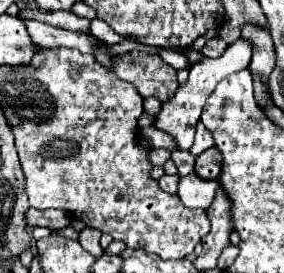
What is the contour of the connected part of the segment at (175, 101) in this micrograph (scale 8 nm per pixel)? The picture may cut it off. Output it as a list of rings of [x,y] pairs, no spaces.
[[[237,40],[235,44],[231,44],[223,56],[219,58],[203,58],[199,64],[195,64],[189,70],[189,78],[185,84],[181,84],[175,94],[161,104],[161,112],[155,116],[155,128],[167,132],[173,136],[173,140],[177,142],[179,150],[189,150],[193,144],[193,136],[195,136],[195,126],[199,122],[199,116],[203,112],[203,104],[207,100],[207,96],[215,90],[215,86],[219,84],[219,80],[223,80],[225,76],[245,70],[251,62],[251,44],[247,44],[247,40]]]

